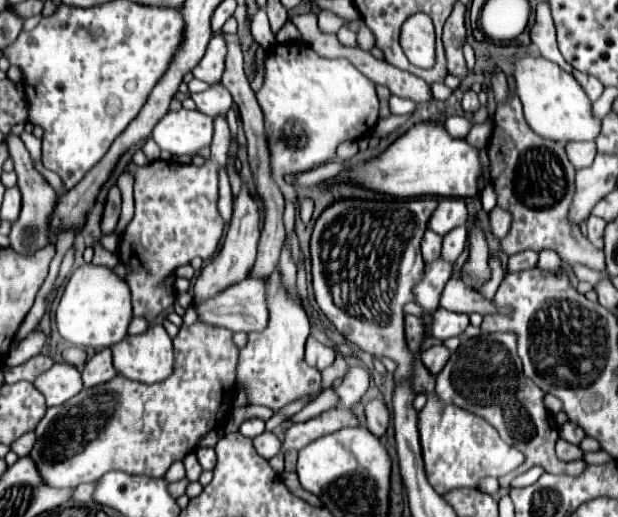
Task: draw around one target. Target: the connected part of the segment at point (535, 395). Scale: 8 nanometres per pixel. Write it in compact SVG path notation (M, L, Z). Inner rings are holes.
M510 331L482 333L474 339L464 339L460 347L452 353L446 367L436 375L436 387L434 387L434 393L440 401L484 417L490 425L496 427L496 431L506 443L510 443L512 447L520 449L526 455L526 461L516 471L498 479L502 489L510 489L512 479L534 465L542 465L546 473L556 473L556 475L558 473L578 475L586 469L584 461L562 463L556 457L554 445L558 441L558 425L544 405L546 393L538 389L538 385L534 385L532 379L526 379L522 371L522 361L516 353L516 345L518 337L516 333Z

